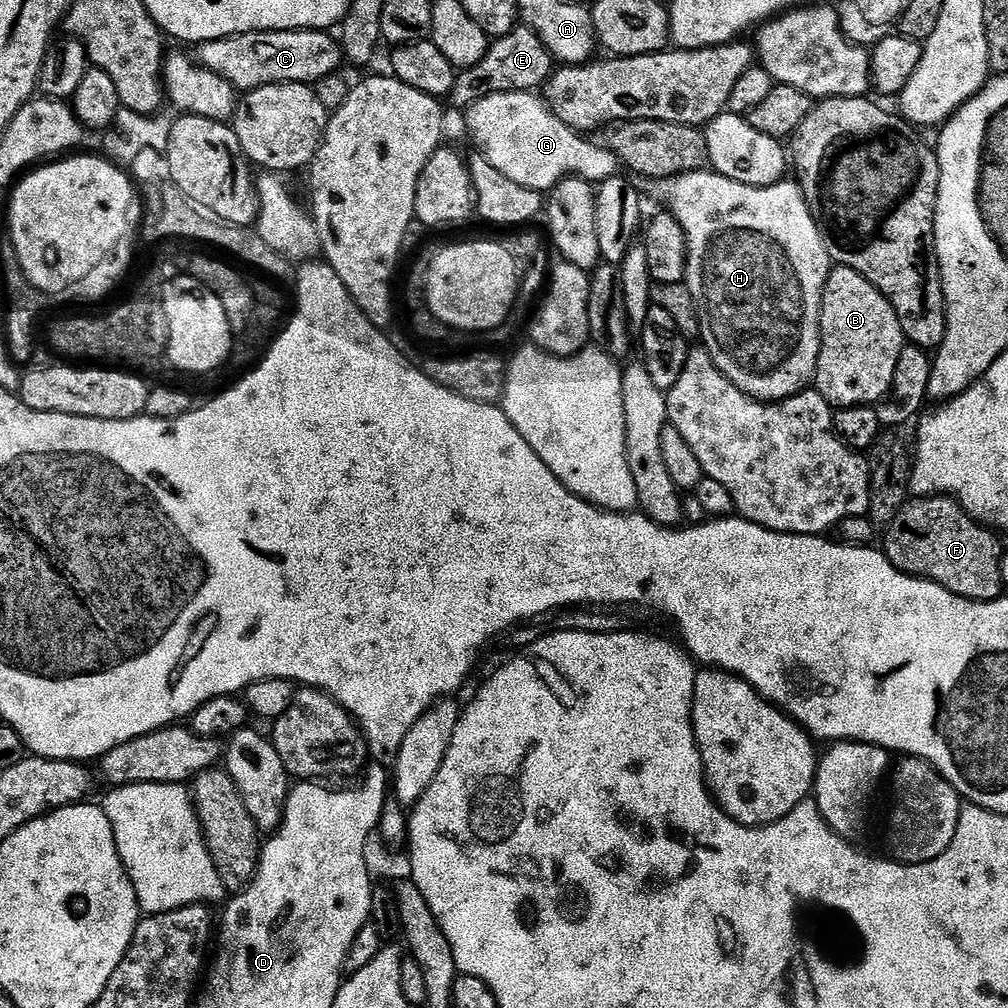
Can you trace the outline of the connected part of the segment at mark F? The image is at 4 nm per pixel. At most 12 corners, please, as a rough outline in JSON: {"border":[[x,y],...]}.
{"border":[[943,494],[909,499],[882,551],[968,600],[1005,595],[997,533]]}

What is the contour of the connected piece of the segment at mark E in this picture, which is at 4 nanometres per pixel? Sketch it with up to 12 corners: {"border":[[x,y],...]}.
{"border":[[517,26],[457,71],[450,101],[467,110],[487,95],[543,89],[554,61]]}

